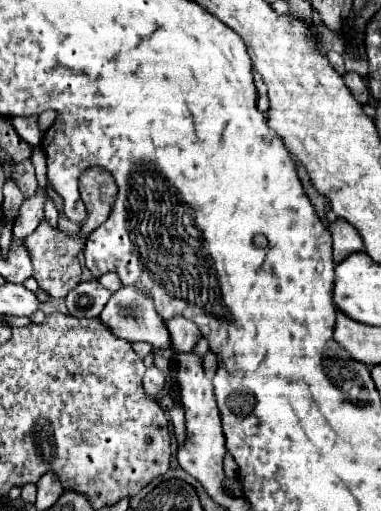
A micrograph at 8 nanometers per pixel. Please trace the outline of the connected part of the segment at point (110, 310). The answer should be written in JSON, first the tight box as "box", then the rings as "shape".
{"box":[98,287,170,347],"shape":[[[122,287],[118,289],[110,301],[106,303],[102,315],[98,317],[102,325],[106,325],[118,339],[124,339],[128,343],[132,341],[144,341],[150,343],[152,347],[170,347],[170,335],[166,329],[166,323],[158,317],[152,301],[138,289],[130,289],[130,287]]]}

